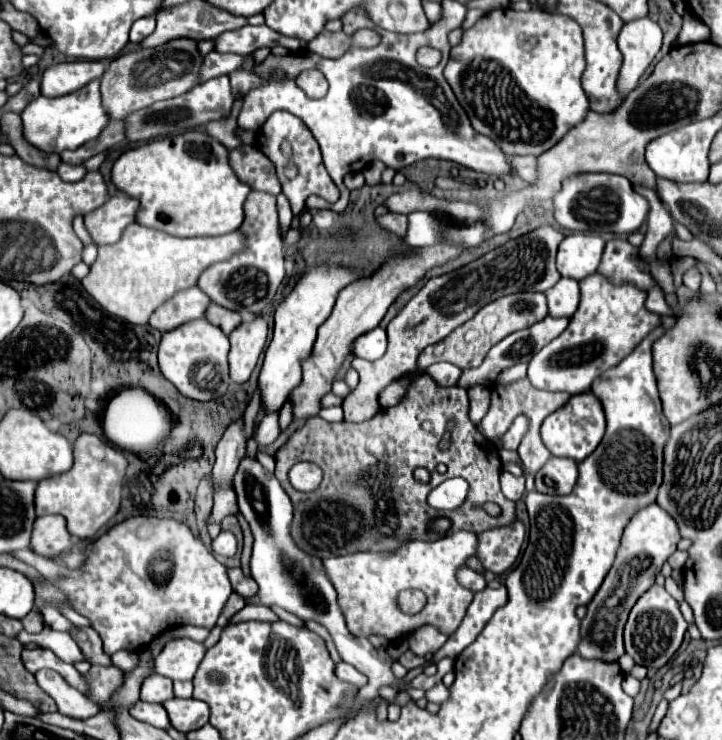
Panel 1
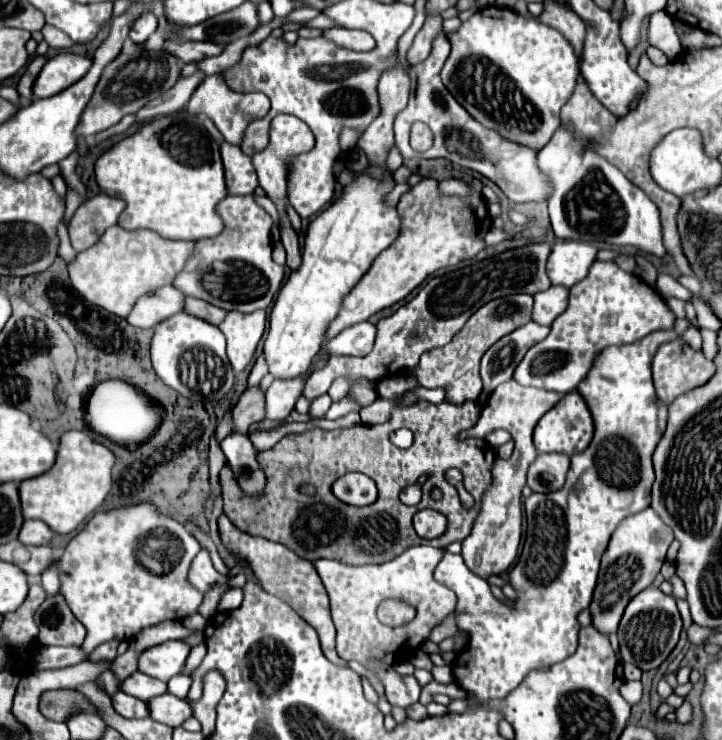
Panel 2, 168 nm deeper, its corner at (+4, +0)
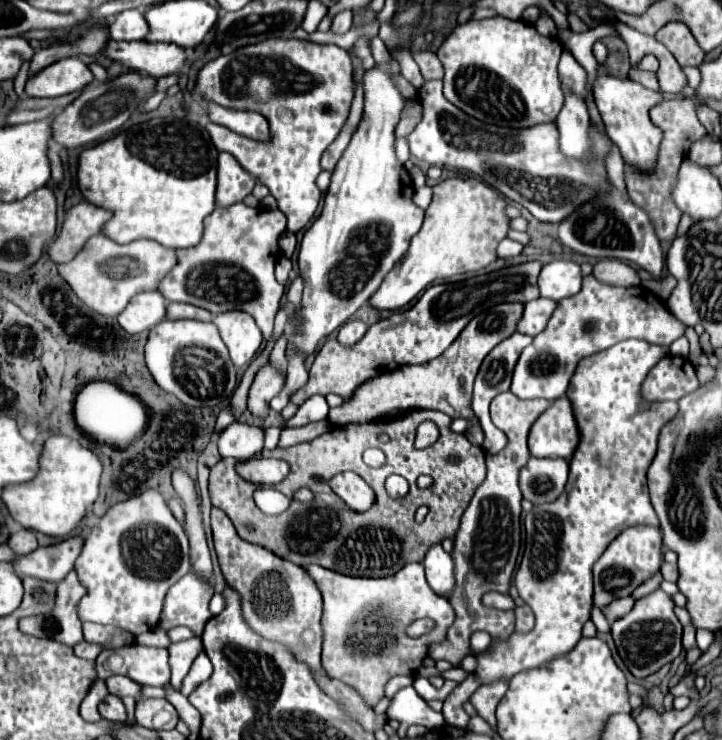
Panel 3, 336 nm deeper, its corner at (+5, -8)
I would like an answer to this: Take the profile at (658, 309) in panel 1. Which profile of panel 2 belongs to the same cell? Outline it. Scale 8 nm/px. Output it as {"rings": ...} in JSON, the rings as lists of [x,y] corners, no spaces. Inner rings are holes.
{"rings":[[[690,323],[689,328],[682,334],[683,340],[695,350],[702,347],[702,336],[696,325]]]}

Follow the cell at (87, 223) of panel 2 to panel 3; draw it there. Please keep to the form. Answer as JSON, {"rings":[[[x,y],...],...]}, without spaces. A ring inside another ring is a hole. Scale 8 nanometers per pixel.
{"rings":[[[89,201],[77,203],[67,215],[61,235],[49,247],[49,255],[57,263],[71,261],[85,247],[89,237],[103,231],[103,225],[111,219],[111,215],[111,211],[97,207]]]}

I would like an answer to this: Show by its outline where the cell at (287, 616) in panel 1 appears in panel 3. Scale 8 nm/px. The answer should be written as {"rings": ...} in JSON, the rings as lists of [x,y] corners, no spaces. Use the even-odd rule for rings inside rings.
{"rings":[[[189,571],[169,589],[159,625],[167,631],[177,625],[187,625],[195,631],[197,637],[201,637],[205,623],[211,619],[209,601],[213,593],[213,581],[201,577],[195,571]]]}

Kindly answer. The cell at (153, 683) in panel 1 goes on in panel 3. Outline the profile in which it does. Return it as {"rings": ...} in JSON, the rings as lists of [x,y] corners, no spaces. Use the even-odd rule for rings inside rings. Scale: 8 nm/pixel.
{"rings":[[[109,677],[107,681],[107,689],[111,695],[117,695],[117,697],[133,697],[133,699],[139,699],[141,697],[141,685],[135,683],[133,679],[129,677]]]}

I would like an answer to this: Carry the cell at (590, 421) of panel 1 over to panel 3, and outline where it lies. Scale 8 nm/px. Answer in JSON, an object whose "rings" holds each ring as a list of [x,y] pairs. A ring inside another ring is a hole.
{"rings":[[[567,397],[555,399],[553,405],[541,413],[529,431],[529,451],[533,457],[561,457],[571,459],[579,445],[579,427]]]}

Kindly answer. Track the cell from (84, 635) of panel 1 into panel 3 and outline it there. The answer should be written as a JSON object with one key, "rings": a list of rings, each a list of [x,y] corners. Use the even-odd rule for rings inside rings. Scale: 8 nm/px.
{"rings":[[[75,571],[67,575],[57,585],[55,607],[49,615],[25,617],[19,621],[19,629],[33,637],[49,637],[67,647],[75,647],[83,641],[81,621],[77,619],[77,603],[85,595],[85,587],[81,587]]]}

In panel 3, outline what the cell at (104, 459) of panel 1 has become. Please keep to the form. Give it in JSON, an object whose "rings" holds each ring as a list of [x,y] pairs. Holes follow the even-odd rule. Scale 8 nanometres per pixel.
{"rings":[[[63,435],[49,437],[41,453],[41,471],[37,479],[3,489],[3,503],[11,517],[25,529],[45,533],[49,537],[67,537],[77,529],[79,521],[99,497],[99,479],[103,465],[99,457],[79,441]]]}

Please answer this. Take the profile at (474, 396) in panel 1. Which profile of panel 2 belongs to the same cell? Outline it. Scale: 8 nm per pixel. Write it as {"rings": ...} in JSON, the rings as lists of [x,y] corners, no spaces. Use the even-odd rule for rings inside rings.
{"rings":[[[500,297],[484,307],[480,307],[462,327],[460,333],[454,335],[450,345],[444,345],[440,349],[432,349],[420,357],[418,367],[406,371],[404,375],[412,375],[418,379],[418,385],[436,389],[444,387],[446,389],[446,401],[448,403],[466,403],[466,401],[476,401],[480,391],[482,391],[482,379],[478,373],[480,359],[488,351],[490,345],[494,345],[502,335],[508,335],[510,331],[526,325],[532,321],[532,297]]]}

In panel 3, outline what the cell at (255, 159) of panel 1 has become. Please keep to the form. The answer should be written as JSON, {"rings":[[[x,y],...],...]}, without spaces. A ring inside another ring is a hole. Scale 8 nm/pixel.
{"rings":[[[219,153],[217,205],[229,207],[243,201],[255,187],[255,177],[247,173],[231,153]]]}

